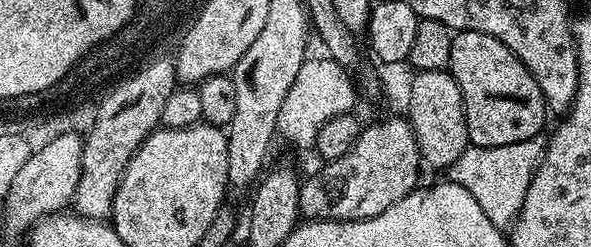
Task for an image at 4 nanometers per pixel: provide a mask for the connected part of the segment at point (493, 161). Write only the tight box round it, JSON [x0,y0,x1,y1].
[447,139,545,230]

